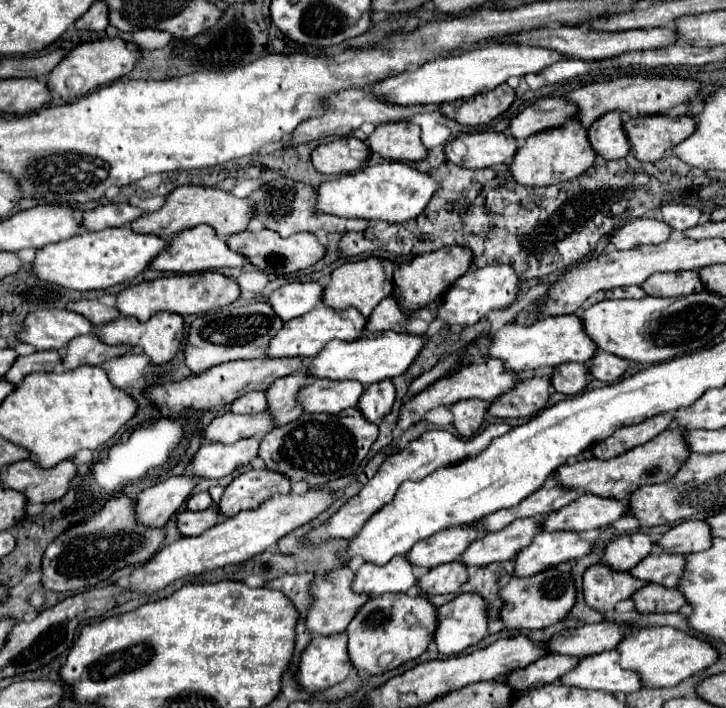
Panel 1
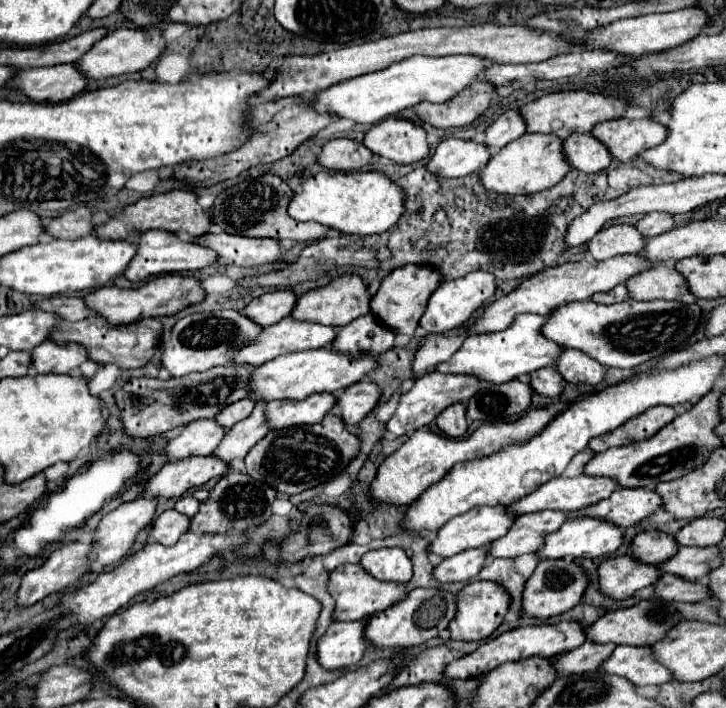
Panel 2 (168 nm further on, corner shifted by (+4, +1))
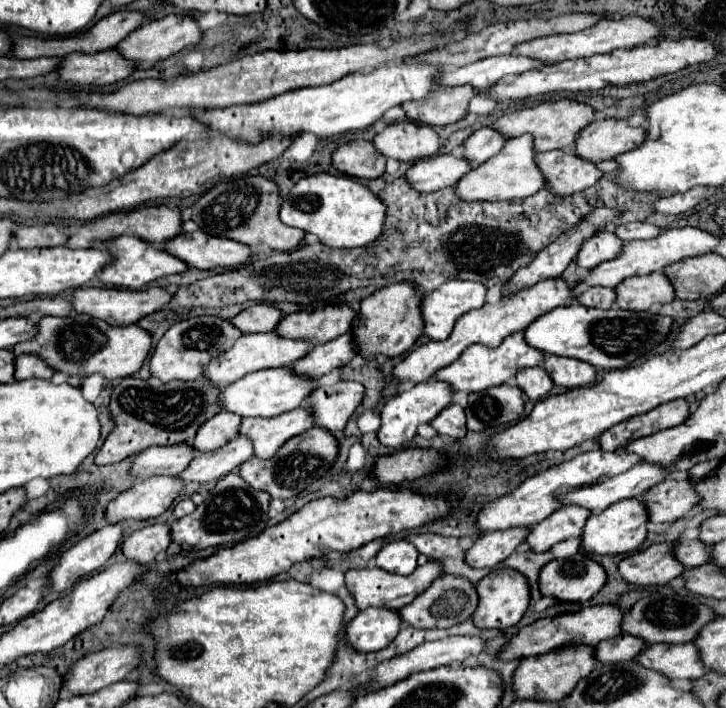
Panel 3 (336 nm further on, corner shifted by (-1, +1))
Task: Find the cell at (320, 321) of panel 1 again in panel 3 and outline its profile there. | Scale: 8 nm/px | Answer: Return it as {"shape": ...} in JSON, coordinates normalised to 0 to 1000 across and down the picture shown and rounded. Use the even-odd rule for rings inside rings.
{"shape":[[[379,468],[373,470],[343,470],[335,473],[332,479],[326,479],[326,484],[310,496],[302,507],[293,507],[285,516],[282,532],[293,541],[293,544],[315,544],[326,535],[332,535],[335,530],[346,527],[346,524],[357,524],[357,521],[368,521],[368,518],[393,518],[393,516],[404,516],[409,507],[420,504],[428,496],[431,487],[426,487],[423,479],[393,479],[387,473],[382,473]]]}

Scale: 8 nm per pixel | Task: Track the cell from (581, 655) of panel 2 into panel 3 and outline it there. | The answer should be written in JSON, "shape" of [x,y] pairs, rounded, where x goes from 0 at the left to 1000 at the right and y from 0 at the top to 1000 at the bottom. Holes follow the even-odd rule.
{"shape":[[[855,894],[855,897],[844,900],[844,903],[833,903],[825,911],[820,911],[820,931],[825,936],[866,934],[866,931],[877,928],[886,914],[888,914],[888,905]]]}

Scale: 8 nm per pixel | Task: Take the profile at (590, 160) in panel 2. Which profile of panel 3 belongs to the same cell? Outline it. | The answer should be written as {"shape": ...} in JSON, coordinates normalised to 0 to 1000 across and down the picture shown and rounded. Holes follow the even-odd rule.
{"shape":[[[775,210],[740,216],[740,233],[753,253],[753,267],[770,278],[803,270],[825,256],[831,247],[820,230],[806,230],[806,225],[795,225],[789,213],[775,216]]]}

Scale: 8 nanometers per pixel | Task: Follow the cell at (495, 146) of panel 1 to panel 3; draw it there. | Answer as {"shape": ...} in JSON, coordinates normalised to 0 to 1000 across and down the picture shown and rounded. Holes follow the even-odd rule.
{"shape":[[[624,216],[616,219],[602,219],[602,222],[588,222],[574,227],[563,242],[561,242],[561,256],[574,267],[574,270],[605,270],[610,264],[627,261],[635,247],[646,244],[652,236],[640,222],[629,222]]]}

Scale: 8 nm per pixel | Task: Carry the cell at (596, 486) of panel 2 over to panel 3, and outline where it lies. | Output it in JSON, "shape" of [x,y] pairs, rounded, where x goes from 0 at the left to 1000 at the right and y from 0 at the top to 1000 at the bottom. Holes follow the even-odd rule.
{"shape":[[[880,654],[866,665],[844,671],[828,682],[798,688],[792,694],[770,699],[767,705],[773,713],[800,713],[811,722],[828,722],[855,705],[883,702],[897,685],[919,677],[919,671],[921,668],[905,657]]]}

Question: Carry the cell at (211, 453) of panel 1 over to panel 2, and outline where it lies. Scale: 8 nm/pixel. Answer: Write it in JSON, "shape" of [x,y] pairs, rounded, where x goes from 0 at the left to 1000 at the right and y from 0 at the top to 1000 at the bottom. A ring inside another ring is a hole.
{"shape":[[[289,643],[287,645],[275,645],[275,648],[253,648],[253,654],[229,654],[212,674],[204,677],[204,682],[198,685],[198,696],[196,699],[204,699],[204,702],[248,702],[253,699],[259,691],[264,688],[275,688],[281,685],[284,679],[289,679],[292,674],[306,674],[311,668],[311,660],[309,654],[292,648]]]}

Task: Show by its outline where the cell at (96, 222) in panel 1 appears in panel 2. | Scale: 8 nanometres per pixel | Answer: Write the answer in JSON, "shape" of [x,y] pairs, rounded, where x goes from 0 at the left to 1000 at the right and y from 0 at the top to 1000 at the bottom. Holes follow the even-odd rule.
{"shape":[[[107,292],[99,298],[91,298],[88,304],[72,309],[66,318],[61,318],[61,329],[74,338],[110,338],[127,329],[129,318],[124,315],[124,306],[132,295]]]}

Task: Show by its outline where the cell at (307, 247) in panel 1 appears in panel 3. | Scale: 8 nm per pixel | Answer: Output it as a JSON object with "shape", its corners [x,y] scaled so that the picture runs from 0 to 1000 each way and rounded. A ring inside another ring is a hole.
{"shape":[[[282,326],[249,329],[236,338],[227,349],[236,360],[244,360],[260,377],[296,380],[296,377],[326,377],[346,366],[346,349],[324,343],[321,338],[304,338]]]}

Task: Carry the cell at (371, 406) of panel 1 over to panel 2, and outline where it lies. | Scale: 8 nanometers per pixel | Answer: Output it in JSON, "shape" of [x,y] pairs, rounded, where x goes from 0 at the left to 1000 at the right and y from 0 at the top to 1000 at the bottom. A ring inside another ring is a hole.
{"shape":[[[493,538],[463,555],[460,581],[471,589],[477,603],[490,603],[521,569],[523,549],[512,538]]]}

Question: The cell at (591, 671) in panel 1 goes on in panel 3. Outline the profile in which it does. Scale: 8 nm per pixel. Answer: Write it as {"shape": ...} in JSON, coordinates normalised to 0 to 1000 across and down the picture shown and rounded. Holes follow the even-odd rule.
{"shape":[[[955,908],[891,911],[877,928],[877,936],[899,948],[910,948],[919,959],[963,959],[977,945],[966,936],[960,914]]]}

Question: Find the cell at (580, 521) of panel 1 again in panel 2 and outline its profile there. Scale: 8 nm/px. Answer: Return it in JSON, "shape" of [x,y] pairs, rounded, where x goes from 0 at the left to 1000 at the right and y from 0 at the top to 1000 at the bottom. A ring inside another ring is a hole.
{"shape":[[[851,691],[843,696],[840,705],[832,705],[799,725],[785,725],[782,730],[799,730],[799,727],[821,727],[824,733],[843,733],[846,739],[854,739],[854,744],[871,744],[882,739],[884,733],[895,730],[904,719],[912,716],[912,702],[904,694],[895,691]]]}

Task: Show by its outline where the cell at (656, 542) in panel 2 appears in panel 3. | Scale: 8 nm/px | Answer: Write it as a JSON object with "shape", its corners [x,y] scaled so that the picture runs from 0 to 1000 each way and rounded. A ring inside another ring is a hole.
{"shape":[[[933,761],[933,770],[930,770],[930,781],[927,781],[935,795],[944,801],[944,804],[952,804],[952,801],[963,801],[968,798],[974,790],[977,790],[977,775],[974,770],[968,770],[963,761]]]}

